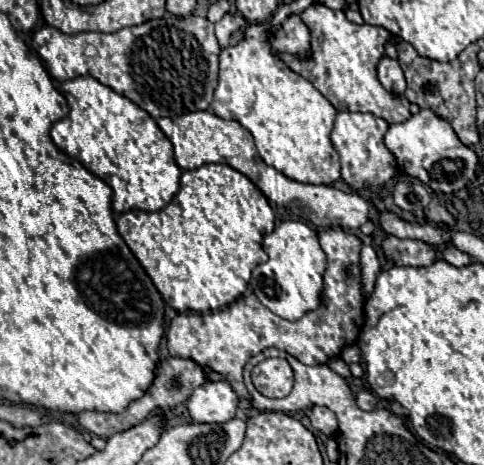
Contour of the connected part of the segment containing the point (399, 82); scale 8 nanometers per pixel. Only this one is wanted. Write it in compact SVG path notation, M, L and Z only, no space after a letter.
M382 56L380 64L378 64L378 80L394 96L402 96L402 92L406 88L406 80L404 80L400 64L388 56Z

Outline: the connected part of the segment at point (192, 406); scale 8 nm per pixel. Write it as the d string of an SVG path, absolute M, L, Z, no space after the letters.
M204 382L188 398L190 418L198 424L222 424L234 418L238 396L228 382Z

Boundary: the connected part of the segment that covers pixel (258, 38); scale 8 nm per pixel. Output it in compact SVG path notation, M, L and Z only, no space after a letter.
M250 26L242 42L220 52L220 78L218 88L214 90L212 112L224 120L238 120L250 130L262 160L284 176L304 184L334 184L340 180L340 156L330 142L336 108L306 78L286 68L284 62L272 54L270 42L264 34L266 28L270 26Z

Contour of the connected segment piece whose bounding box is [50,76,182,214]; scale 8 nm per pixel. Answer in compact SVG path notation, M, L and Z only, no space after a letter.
M80 76L74 80L66 80L60 86L64 98L68 100L70 114L68 118L56 122L52 126L52 140L54 144L68 156L82 162L86 170L90 170L94 176L104 180L112 188L112 210L116 214L128 212L128 210L146 210L146 212L158 212L162 210L178 192L180 188L180 174L182 170L174 162L174 152L170 140L164 136L164 132L158 128L158 124L150 118L148 112L138 108L128 98L116 94L108 86L100 84L92 76Z

